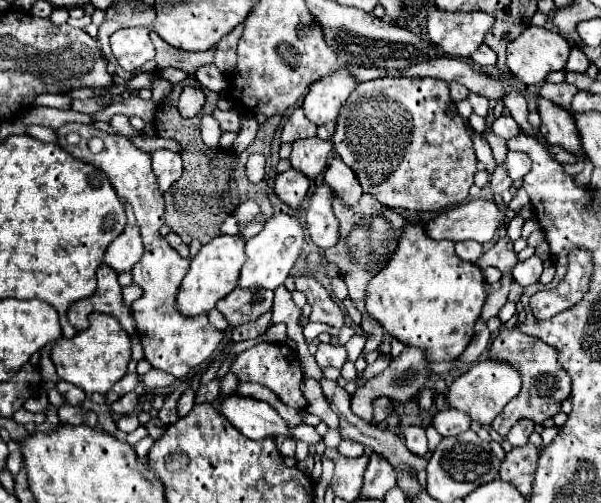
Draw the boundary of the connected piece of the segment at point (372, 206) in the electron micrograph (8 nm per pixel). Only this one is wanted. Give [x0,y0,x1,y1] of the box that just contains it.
[323,194,405,352]

